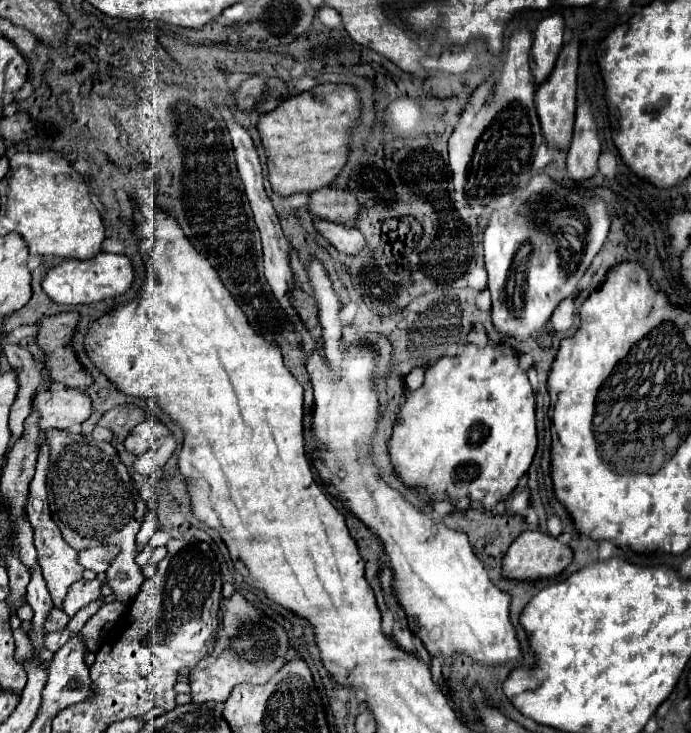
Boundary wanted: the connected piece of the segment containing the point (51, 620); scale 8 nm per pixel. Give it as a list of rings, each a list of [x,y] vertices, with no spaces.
[[[53,609],[51,611],[51,615],[47,617],[47,623],[45,623],[45,629],[47,629],[47,633],[53,633],[53,631],[61,631],[61,629],[65,629],[65,625],[69,623],[69,617],[67,617],[67,613],[63,611],[63,609]]]

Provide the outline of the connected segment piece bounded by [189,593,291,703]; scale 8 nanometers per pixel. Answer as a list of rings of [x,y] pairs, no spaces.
[[[233,593],[229,599],[221,599],[215,651],[207,659],[197,663],[189,673],[193,701],[219,703],[231,695],[235,685],[267,683],[285,665],[285,657],[289,649],[291,649],[291,641],[283,625],[263,615],[241,593]]]

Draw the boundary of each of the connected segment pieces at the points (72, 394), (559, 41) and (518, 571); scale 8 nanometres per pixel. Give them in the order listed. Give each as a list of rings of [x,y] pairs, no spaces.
[[[59,389],[45,391],[35,397],[35,407],[41,413],[39,427],[47,429],[71,429],[87,421],[93,413],[91,397],[79,389]]]
[[[551,13],[539,21],[531,47],[531,73],[535,83],[541,83],[553,71],[563,45],[563,33],[565,21],[561,13]]]
[[[523,531],[509,547],[507,555],[503,557],[503,575],[511,579],[523,579],[523,581],[537,581],[537,579],[549,579],[561,573],[569,563],[573,561],[573,551],[569,545],[559,543],[555,537],[541,533],[541,531]]]

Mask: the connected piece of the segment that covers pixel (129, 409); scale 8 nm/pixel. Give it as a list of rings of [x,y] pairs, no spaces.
[[[117,405],[117,407],[113,407],[111,411],[107,411],[103,415],[99,425],[109,427],[115,433],[115,437],[125,439],[131,433],[131,429],[137,423],[141,423],[145,417],[147,417],[145,411],[137,405]]]

